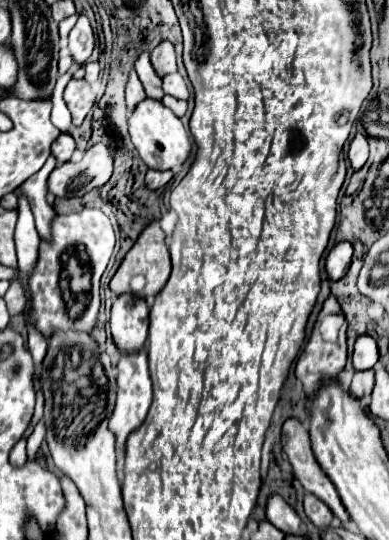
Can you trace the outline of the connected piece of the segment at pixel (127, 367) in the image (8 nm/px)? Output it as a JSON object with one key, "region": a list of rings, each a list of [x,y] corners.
{"region":[[[137,351],[137,353],[121,353],[121,359],[117,363],[119,375],[117,375],[117,401],[115,401],[115,411],[109,419],[109,429],[117,437],[117,467],[121,471],[123,467],[123,449],[125,449],[125,439],[127,435],[139,427],[149,411],[153,393],[151,393],[151,377],[149,377],[149,367],[147,367],[147,351]]]}

